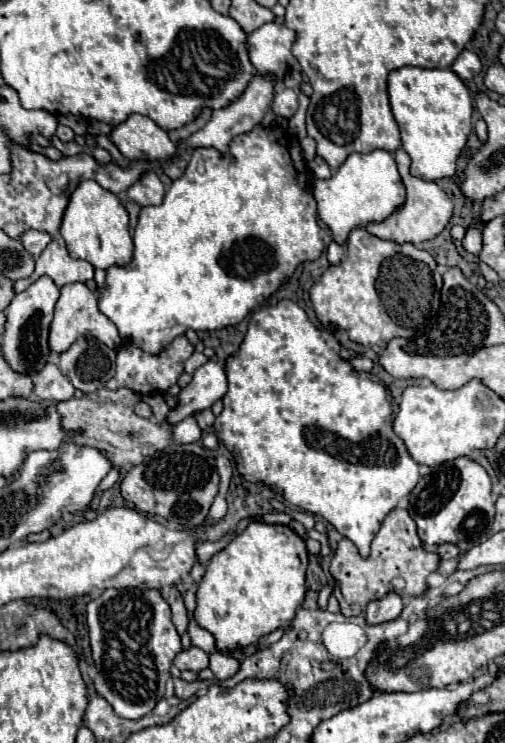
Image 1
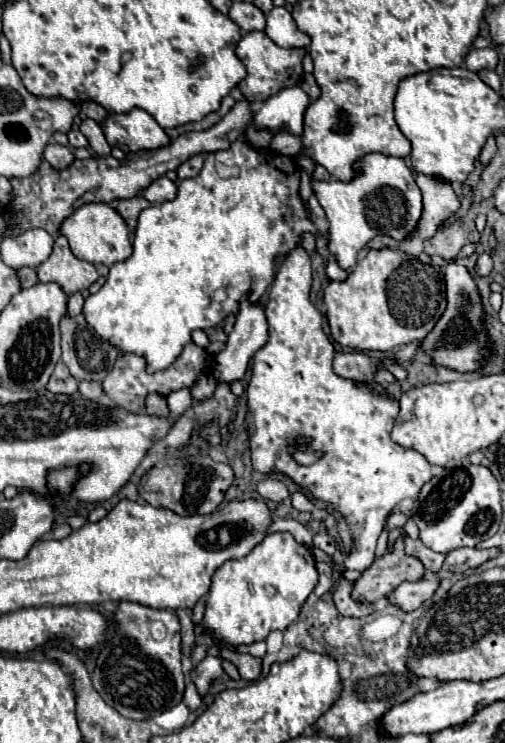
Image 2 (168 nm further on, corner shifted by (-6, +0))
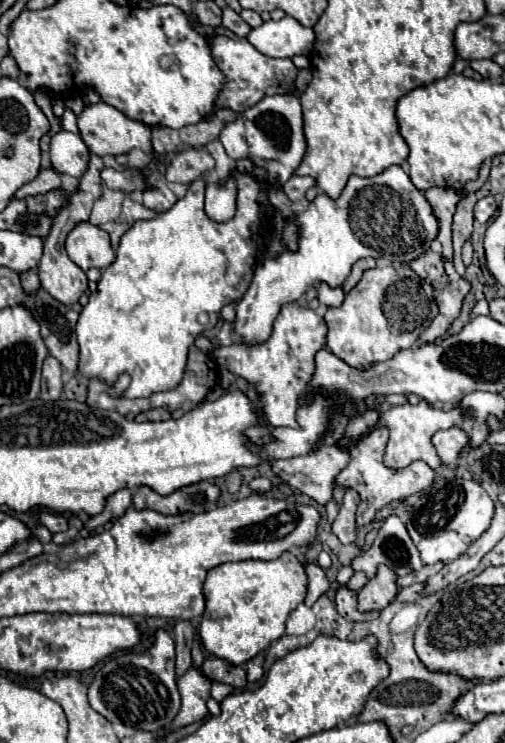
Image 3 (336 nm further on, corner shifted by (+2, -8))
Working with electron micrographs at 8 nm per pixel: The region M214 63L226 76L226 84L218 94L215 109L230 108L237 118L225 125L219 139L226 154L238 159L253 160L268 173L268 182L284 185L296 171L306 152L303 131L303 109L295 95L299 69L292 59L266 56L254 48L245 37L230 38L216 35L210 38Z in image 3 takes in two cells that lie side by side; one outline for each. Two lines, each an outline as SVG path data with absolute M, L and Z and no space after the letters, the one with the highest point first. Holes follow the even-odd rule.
M216 35L210 38L210 50L214 63L226 76L226 84L218 94L215 109L230 108L237 114L245 112L264 96L295 93L296 77L299 69L292 59L278 59L266 56L254 48L245 37L230 38Z
M295 93L264 96L257 104L237 114L236 120L225 125L219 139L226 154L238 159L253 160L268 173L268 182L284 185L296 171L306 152L303 131L303 109Z

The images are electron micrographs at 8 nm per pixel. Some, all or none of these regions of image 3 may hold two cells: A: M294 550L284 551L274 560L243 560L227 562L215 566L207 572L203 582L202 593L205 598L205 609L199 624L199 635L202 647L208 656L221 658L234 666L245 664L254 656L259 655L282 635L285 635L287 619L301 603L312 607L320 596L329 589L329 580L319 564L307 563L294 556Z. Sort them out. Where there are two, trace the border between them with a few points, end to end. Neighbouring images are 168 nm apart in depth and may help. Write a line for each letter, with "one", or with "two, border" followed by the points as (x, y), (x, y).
A: two, border (305, 562), (303, 568), (307, 578), (307, 590), (303, 602)

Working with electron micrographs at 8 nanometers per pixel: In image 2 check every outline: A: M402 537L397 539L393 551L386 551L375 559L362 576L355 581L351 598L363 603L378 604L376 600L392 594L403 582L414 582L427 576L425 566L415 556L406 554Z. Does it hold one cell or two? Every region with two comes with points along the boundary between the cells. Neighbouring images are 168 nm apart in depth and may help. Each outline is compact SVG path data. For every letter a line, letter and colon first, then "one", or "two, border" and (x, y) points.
A: one

